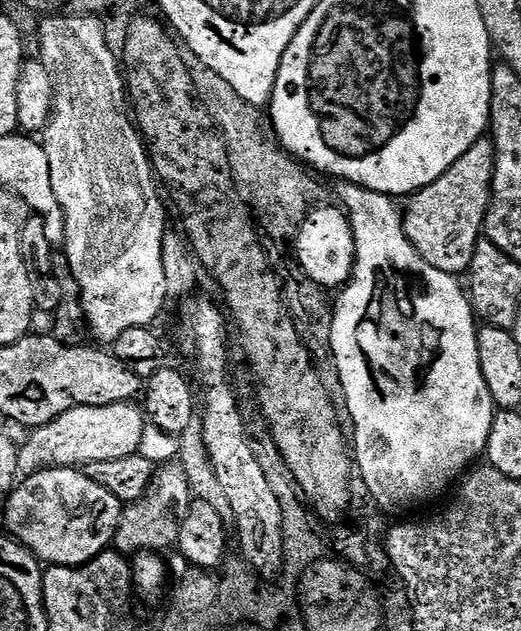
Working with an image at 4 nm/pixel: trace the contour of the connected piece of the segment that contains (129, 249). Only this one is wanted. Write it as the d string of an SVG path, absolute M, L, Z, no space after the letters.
M79 19L75 21L48 22L48 25L44 26L43 32L38 35L38 42L40 42L41 54L39 54L39 57L52 72L52 84L54 87L52 117L48 127L42 132L42 145L46 152L46 160L50 160L50 184L54 184L54 196L58 196L58 204L62 204L62 212L64 213L65 243L62 250L63 253L68 255L70 260L70 272L74 272L74 280L78 280L82 308L88 321L91 337L93 339L96 337L97 340L95 339L95 341L97 343L111 344L116 342L118 336L122 336L122 332L127 332L129 328L151 327L153 325L152 321L159 316L164 302L167 303L169 301L166 268L162 266L162 240L166 233L166 227L164 227L165 199L158 189L158 182L154 177L152 163L147 150L144 148L144 139L141 138L139 130L136 129L133 119L129 117L130 110L126 105L126 82L122 77L120 63L109 58L108 50L104 47L104 39L101 37L100 27L96 25L96 22L80 21Z

